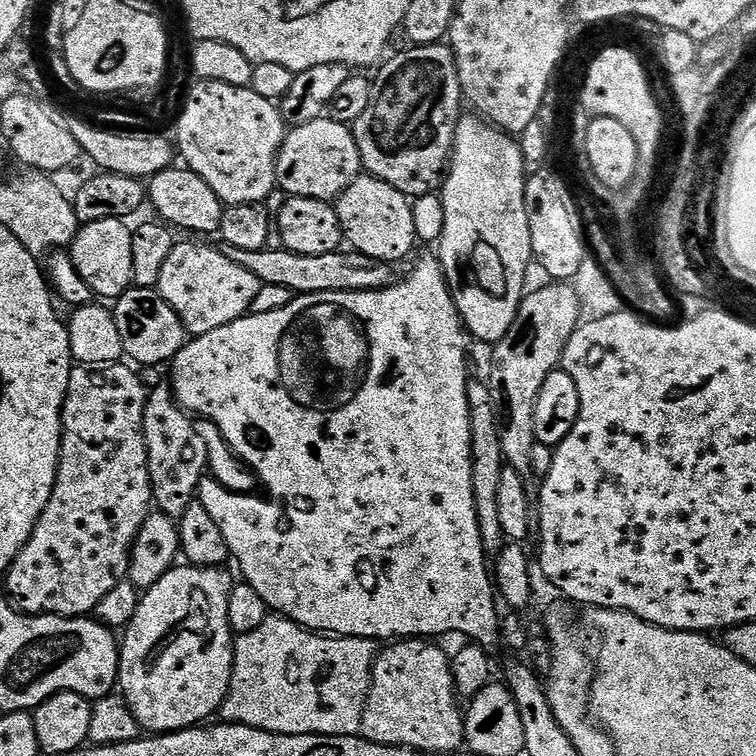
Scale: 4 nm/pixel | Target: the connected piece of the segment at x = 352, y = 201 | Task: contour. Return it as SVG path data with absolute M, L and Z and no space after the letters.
M367 174L357 176L334 201L347 247L371 260L381 260L393 266L399 265L399 260L406 259L412 247L418 244L412 206L413 201L394 190L390 182L382 182L376 176Z

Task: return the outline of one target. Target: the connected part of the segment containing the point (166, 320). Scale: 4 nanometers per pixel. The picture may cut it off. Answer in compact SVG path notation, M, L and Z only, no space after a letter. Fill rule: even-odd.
M129 288L115 301L114 315L118 322L118 334L122 334L124 355L129 361L137 360L132 361L137 365L167 365L184 348L186 333L182 322L178 314L174 314L170 302L162 299L156 288Z

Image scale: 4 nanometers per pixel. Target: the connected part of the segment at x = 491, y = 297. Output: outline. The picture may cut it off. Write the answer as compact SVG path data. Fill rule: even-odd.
M471 115L460 117L452 143L452 158L439 193L445 208L445 228L438 241L438 259L467 335L494 346L506 338L518 314L520 302L526 295L524 283L528 280L528 267L534 264L524 201L526 173L519 143L479 115Z

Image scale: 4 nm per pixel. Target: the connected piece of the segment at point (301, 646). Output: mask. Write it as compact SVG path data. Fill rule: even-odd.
M269 614L258 630L235 637L232 681L219 719L283 736L357 735L377 655L375 640L310 632L284 616Z

